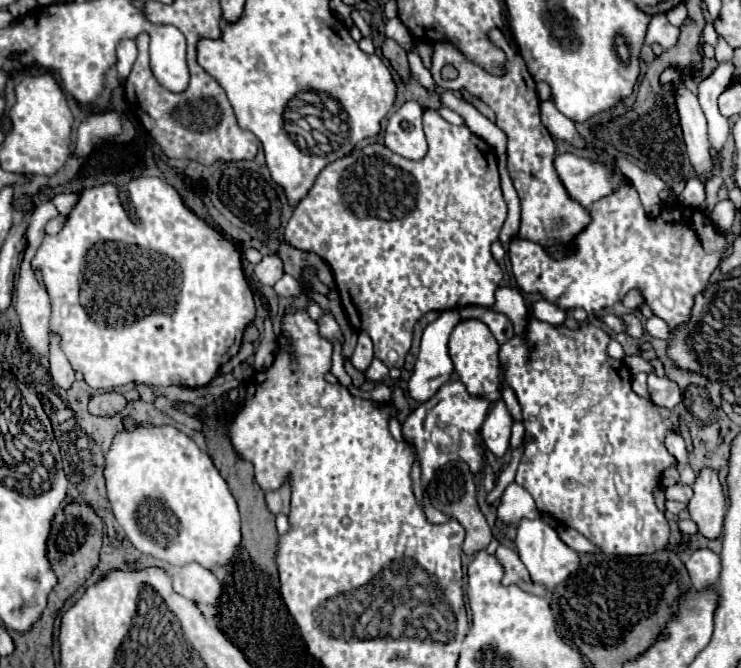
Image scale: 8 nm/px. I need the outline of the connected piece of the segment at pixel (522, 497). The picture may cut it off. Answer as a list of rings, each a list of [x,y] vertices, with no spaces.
[[[512,482],[502,494],[502,504],[498,506],[498,518],[504,524],[518,526],[522,518],[540,518],[540,512],[534,504],[534,498],[522,486]]]

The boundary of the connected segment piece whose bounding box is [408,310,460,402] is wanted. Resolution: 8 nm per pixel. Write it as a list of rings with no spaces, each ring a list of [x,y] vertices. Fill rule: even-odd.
[[[450,310],[450,312],[442,312],[440,318],[436,318],[434,322],[430,322],[426,328],[424,328],[424,334],[422,334],[422,344],[420,344],[420,354],[416,358],[416,366],[414,366],[414,372],[412,372],[412,378],[408,382],[408,392],[414,400],[418,402],[426,402],[428,398],[432,398],[438,388],[442,384],[446,384],[454,372],[454,364],[450,360],[450,354],[448,354],[448,338],[454,330],[454,326],[460,322],[460,316],[456,310]]]

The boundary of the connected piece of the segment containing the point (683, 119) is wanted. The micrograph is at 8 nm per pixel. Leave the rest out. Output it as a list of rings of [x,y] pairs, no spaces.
[[[674,68],[662,72],[660,82],[676,82],[676,106],[680,114],[680,126],[688,148],[690,164],[698,178],[708,180],[714,174],[714,162],[710,154],[710,142],[706,136],[706,118],[698,104],[698,98],[680,82],[680,74]]]

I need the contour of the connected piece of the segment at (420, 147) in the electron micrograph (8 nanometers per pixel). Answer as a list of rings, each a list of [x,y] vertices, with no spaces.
[[[406,102],[388,120],[384,144],[410,160],[420,160],[426,154],[426,138],[422,130],[424,108],[418,102]]]

